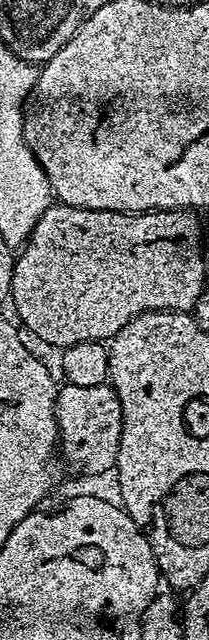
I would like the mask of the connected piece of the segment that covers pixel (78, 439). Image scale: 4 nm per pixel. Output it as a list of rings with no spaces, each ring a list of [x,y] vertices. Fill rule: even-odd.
[[[63,384],[57,390],[54,418],[58,420],[60,457],[74,473],[94,477],[106,473],[118,464],[118,448],[122,438],[122,408],[114,386],[76,387]]]

